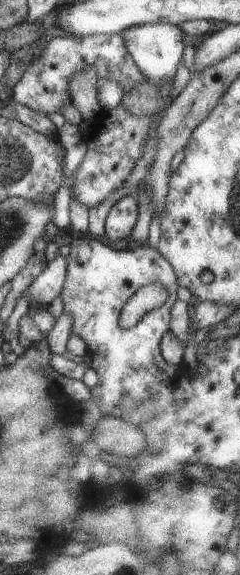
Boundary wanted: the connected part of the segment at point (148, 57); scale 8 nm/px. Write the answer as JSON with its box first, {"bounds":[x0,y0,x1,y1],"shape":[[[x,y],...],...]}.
{"bounds":[119,22,188,83],"shape":[[[146,22],[126,26],[126,29],[119,31],[119,34],[124,38],[130,55],[134,58],[136,65],[145,73],[148,81],[157,83],[158,80],[174,78],[188,40],[179,26],[164,22]]]}

